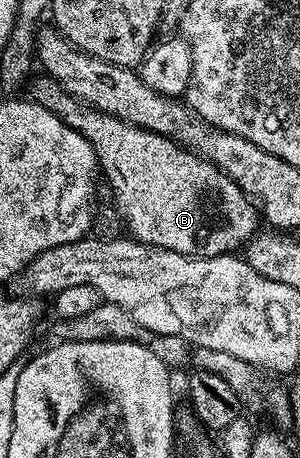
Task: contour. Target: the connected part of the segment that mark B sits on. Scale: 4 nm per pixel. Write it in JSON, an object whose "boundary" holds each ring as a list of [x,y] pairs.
{"boundary":[[[44,74],[38,76],[38,80],[33,78],[28,81],[28,95],[47,110],[51,110],[51,114],[58,116],[67,126],[83,134],[87,142],[91,142],[97,155],[100,175],[109,183],[109,188],[113,191],[112,203],[121,218],[124,231],[132,239],[147,244],[150,248],[175,250],[175,254],[184,256],[233,254],[253,239],[259,228],[257,205],[250,201],[237,183],[219,171],[209,160],[181,147],[174,140],[158,132],[136,128],[105,112],[99,112],[88,104],[82,104],[80,100],[64,92],[50,76]]]}

